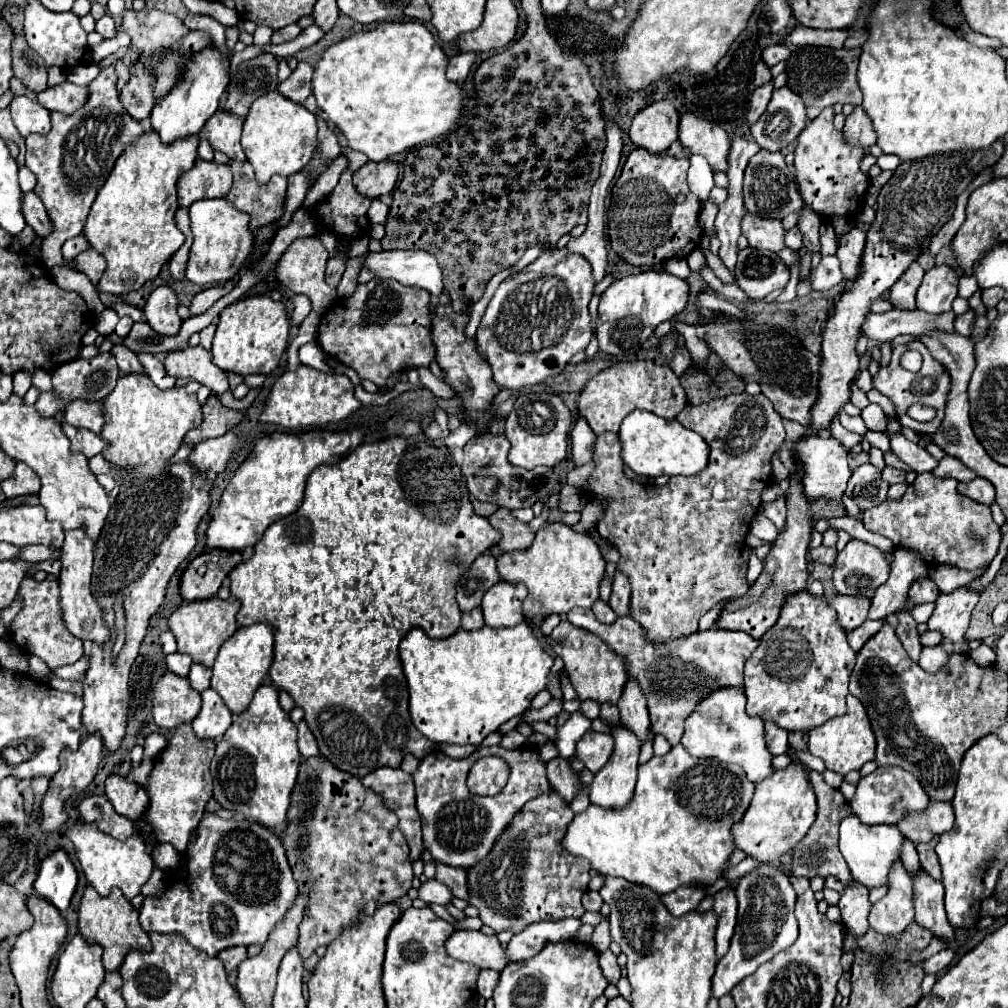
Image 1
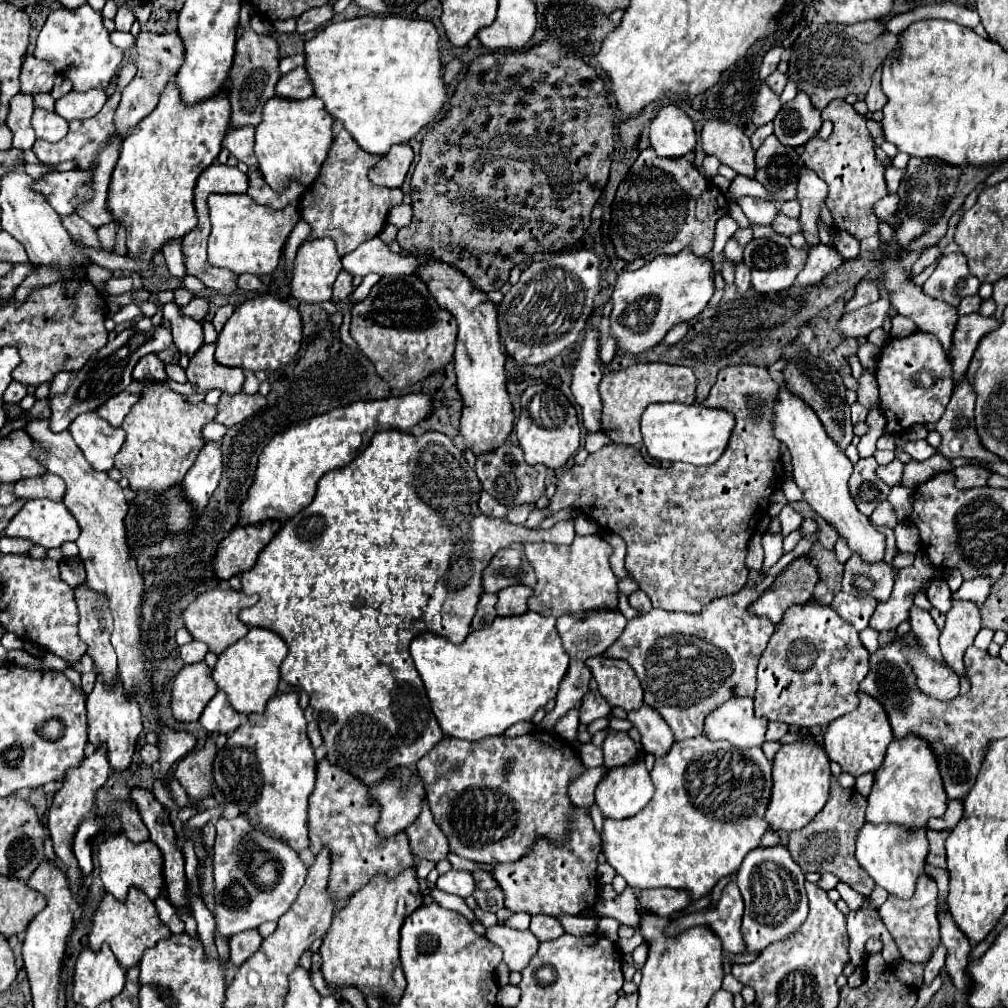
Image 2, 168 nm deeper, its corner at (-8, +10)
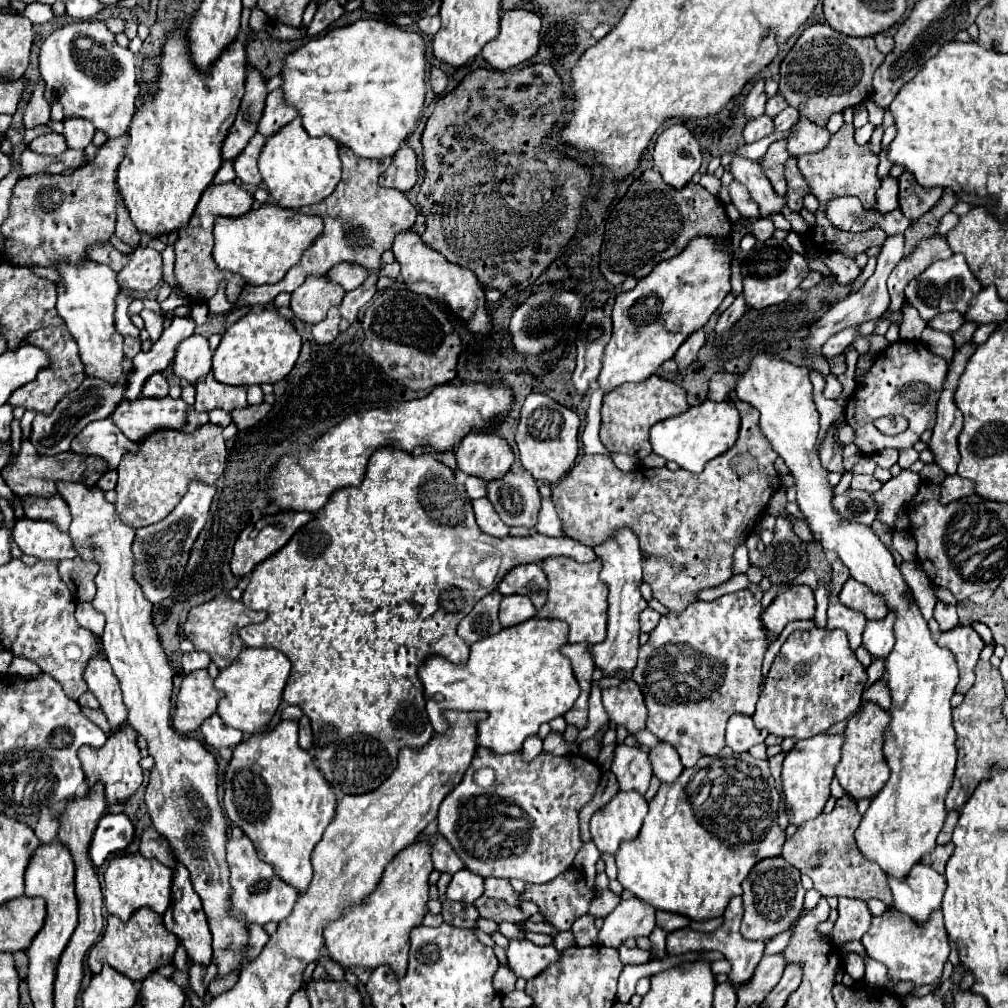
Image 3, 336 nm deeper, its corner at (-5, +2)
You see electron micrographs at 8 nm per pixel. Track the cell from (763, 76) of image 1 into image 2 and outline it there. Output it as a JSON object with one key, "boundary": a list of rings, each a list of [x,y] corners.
{"boundary":[[[775,70],[771,76],[767,76],[767,80],[765,80],[777,94],[781,94],[783,92],[783,88],[785,88],[785,82],[787,82],[787,78],[785,78],[785,74],[781,74],[779,70]]]}

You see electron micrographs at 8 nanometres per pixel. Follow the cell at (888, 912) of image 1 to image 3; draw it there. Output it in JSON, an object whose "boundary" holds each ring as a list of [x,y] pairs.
{"boundary":[[[886,910],[884,916],[872,918],[870,930],[862,936],[862,946],[866,954],[888,968],[888,984],[886,988],[892,992],[898,982],[912,982],[914,986],[932,984],[934,992],[940,988],[940,978],[944,972],[944,964],[950,956],[948,934],[942,922],[942,912],[936,910],[926,924],[916,924],[910,916]]]}

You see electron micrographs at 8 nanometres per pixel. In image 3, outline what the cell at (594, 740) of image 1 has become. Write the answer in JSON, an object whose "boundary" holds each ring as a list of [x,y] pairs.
{"boundary":[[[626,744],[618,746],[612,762],[612,772],[616,774],[622,792],[634,790],[638,794],[646,794],[652,778],[652,766],[648,762],[648,754],[640,748]]]}

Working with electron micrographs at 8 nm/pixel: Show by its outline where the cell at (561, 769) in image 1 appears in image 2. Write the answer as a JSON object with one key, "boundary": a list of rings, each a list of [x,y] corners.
{"boundary":[[[597,766],[597,768],[585,768],[585,772],[581,772],[581,778],[575,778],[569,784],[569,798],[575,806],[583,806],[585,810],[589,810],[589,806],[593,804],[593,792],[595,786],[599,784],[599,780],[603,778],[605,768]]]}

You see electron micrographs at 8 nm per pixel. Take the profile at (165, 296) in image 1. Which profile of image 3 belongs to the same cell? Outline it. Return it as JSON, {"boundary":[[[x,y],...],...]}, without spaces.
{"boundary":[[[192,334],[178,346],[174,358],[174,374],[196,386],[196,382],[204,380],[204,376],[208,376],[210,370],[212,370],[212,350],[208,346],[208,340],[200,334]]]}

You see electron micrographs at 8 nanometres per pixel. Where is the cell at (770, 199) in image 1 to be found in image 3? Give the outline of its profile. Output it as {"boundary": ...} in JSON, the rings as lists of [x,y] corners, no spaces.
{"boundary":[[[778,140],[774,144],[770,144],[768,152],[764,154],[764,162],[762,168],[768,176],[768,180],[772,182],[776,194],[784,196],[786,194],[786,180],[784,180],[784,164],[788,160],[788,150],[786,150],[786,140]]]}

